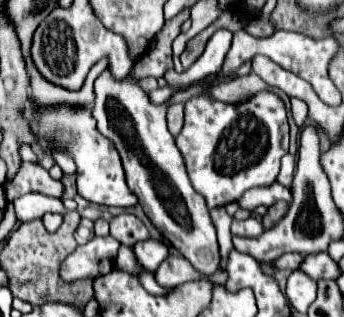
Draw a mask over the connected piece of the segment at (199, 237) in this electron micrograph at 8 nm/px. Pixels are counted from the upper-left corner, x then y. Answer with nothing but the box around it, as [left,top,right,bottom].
[93,60,252,274]

